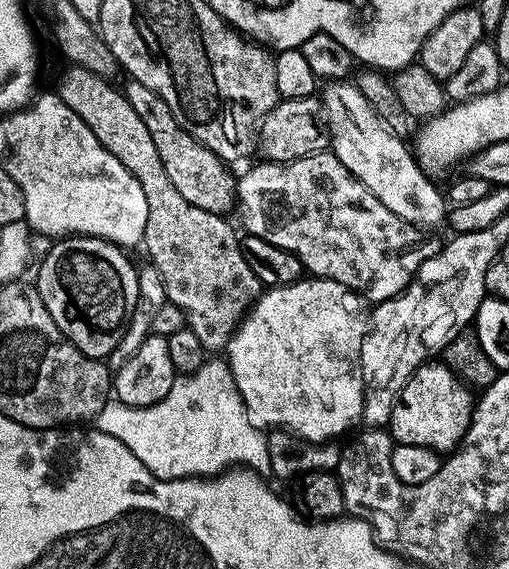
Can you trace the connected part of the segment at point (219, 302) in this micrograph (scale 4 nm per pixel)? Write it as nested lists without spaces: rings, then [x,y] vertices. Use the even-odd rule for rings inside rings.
[[[69,66],[68,72],[60,79],[58,94],[60,100],[98,137],[100,144],[126,165],[126,169],[142,185],[142,193],[146,193],[146,233],[142,244],[143,250],[148,250],[151,266],[158,269],[158,273],[164,278],[164,293],[169,304],[173,303],[184,314],[183,322],[198,337],[198,341],[204,346],[205,352],[216,353],[219,349],[227,348],[237,327],[240,326],[245,315],[248,314],[253,303],[262,294],[262,284],[258,277],[254,277],[254,269],[246,265],[246,257],[242,257],[240,239],[236,235],[237,228],[227,222],[223,215],[206,213],[206,209],[198,209],[198,205],[190,205],[178,189],[174,189],[170,177],[166,177],[166,169],[162,165],[162,157],[158,157],[158,149],[154,146],[154,140],[150,132],[142,122],[142,117],[130,105],[127,94],[123,90],[115,91],[109,80],[102,76],[96,76],[84,68]]]

